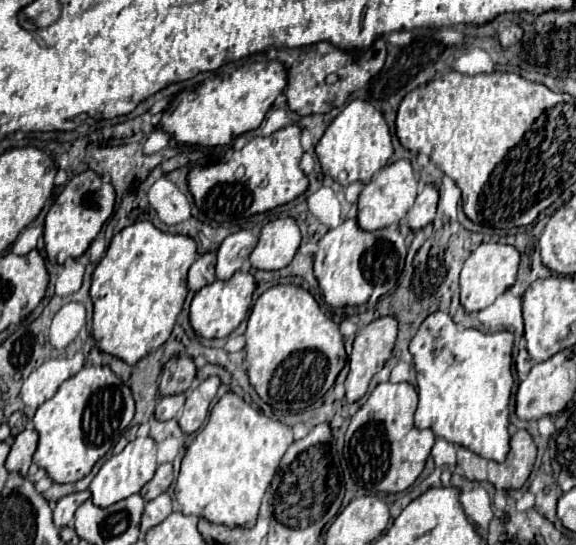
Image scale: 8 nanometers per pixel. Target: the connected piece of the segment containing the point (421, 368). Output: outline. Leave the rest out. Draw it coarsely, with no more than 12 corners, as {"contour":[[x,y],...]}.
{"contour":[[431,313],[409,343],[415,427],[501,463],[507,329]]}

